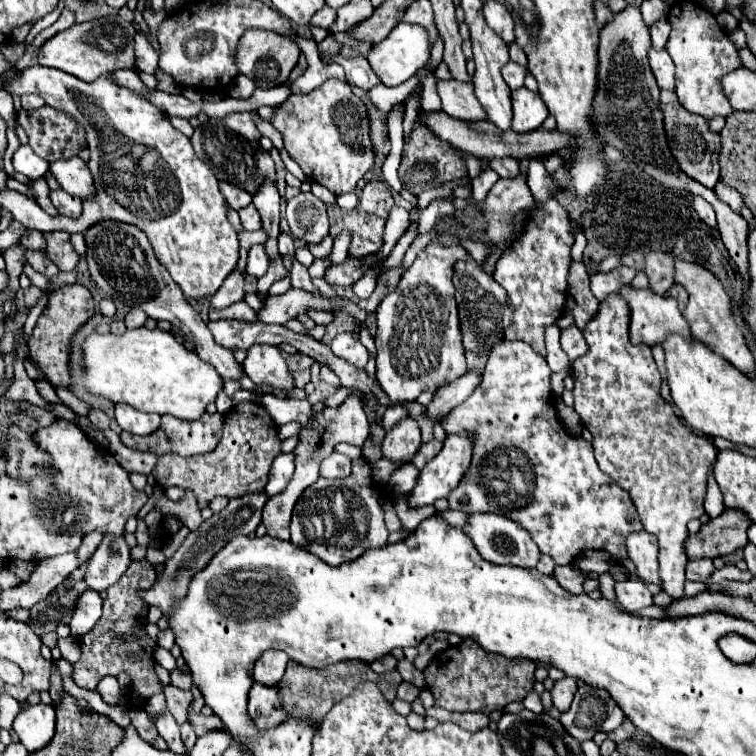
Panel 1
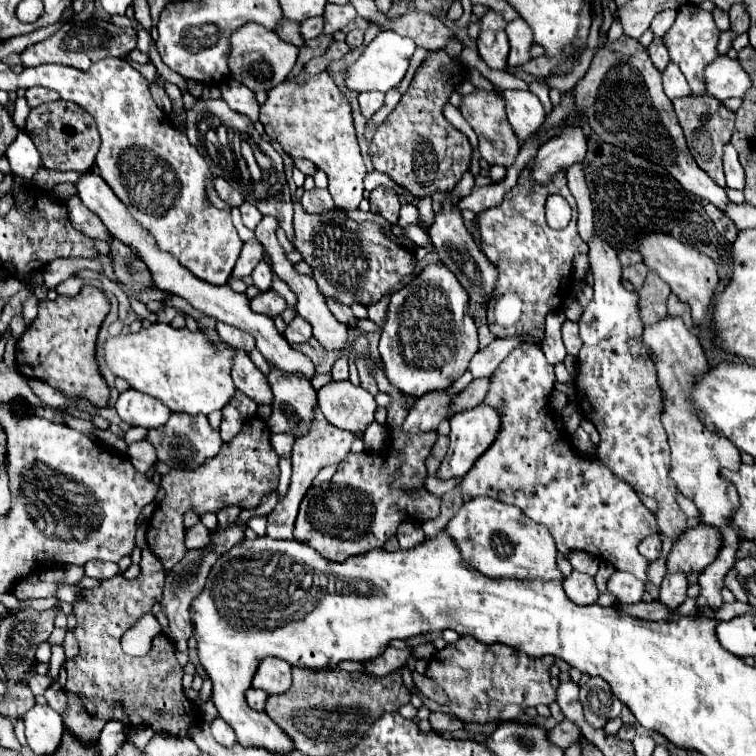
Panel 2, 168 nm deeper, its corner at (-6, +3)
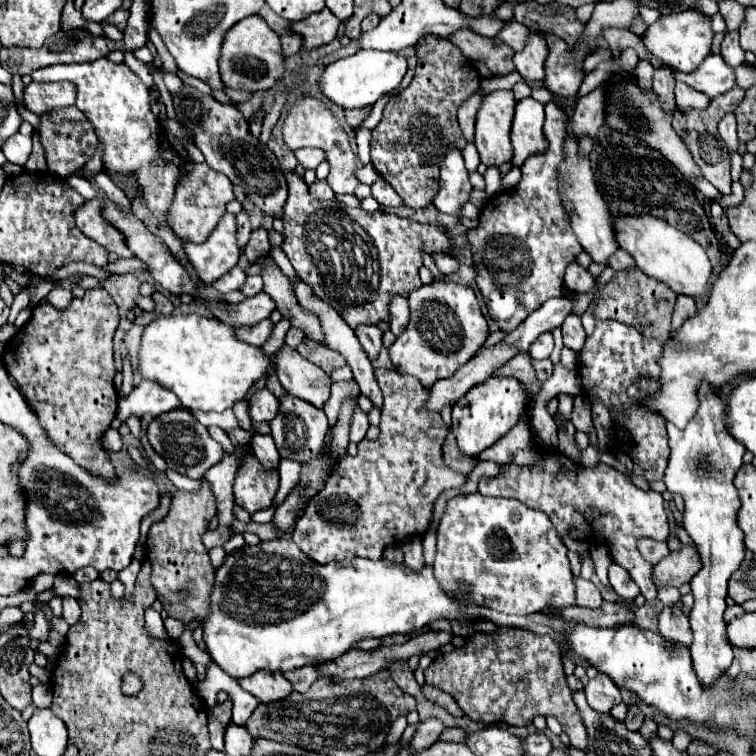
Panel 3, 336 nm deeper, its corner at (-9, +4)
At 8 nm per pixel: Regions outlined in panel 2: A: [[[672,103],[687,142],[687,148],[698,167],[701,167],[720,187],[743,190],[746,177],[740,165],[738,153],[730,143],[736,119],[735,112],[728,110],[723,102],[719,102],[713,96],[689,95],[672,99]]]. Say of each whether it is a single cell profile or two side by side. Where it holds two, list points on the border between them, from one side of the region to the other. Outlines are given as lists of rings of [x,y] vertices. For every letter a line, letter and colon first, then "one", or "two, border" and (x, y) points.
A: two, border (729, 143), (723, 148), (721, 159), (726, 186)

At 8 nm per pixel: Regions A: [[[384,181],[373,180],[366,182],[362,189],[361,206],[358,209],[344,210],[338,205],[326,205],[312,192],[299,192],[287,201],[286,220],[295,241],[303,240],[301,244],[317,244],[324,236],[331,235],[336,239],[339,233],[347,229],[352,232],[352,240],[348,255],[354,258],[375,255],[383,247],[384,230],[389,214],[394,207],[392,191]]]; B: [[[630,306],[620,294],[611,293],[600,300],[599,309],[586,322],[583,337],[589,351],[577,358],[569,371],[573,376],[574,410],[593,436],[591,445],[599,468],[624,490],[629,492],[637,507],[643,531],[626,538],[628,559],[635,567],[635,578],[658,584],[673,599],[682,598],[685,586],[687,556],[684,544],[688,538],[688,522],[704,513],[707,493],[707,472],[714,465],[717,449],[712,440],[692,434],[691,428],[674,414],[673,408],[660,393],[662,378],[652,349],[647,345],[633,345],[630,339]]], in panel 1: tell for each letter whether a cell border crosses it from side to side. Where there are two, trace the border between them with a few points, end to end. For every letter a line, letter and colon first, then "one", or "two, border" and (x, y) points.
A: two, border (327, 205), (327, 220), (329, 234)
B: two, border (643, 529), (650, 532), (657, 541), (657, 572), (660, 584)

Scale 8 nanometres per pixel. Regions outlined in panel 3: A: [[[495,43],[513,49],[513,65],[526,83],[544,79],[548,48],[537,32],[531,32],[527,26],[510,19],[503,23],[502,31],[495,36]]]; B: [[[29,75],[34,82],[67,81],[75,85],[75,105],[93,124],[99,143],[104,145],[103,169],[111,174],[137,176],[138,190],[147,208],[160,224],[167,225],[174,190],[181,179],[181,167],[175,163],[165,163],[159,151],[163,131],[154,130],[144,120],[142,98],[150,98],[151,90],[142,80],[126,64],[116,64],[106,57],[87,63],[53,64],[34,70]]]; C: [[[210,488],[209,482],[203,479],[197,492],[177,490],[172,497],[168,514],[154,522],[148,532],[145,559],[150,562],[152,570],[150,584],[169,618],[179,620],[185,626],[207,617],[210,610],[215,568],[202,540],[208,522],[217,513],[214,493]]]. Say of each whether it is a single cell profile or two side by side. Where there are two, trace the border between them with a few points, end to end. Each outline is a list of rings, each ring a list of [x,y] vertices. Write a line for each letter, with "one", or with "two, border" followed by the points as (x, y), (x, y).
A: two, border (532, 32), (526, 39), (525, 45), (520, 50), (514, 52)
B: one
C: one

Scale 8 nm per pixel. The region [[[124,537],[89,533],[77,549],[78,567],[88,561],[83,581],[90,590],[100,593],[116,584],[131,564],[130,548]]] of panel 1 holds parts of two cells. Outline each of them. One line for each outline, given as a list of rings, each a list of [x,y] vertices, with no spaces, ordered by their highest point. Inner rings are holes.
[[[89,533],[83,537],[83,540],[81,542],[81,546],[79,546],[79,549],[77,549],[77,561],[78,567],[81,567],[83,563],[91,559],[91,556],[93,556],[95,550],[97,550],[97,547],[101,544],[101,541],[103,541],[104,535],[101,535],[101,533]]]
[[[104,535],[86,565],[83,581],[90,590],[100,593],[116,584],[131,564],[130,548],[124,537]]]

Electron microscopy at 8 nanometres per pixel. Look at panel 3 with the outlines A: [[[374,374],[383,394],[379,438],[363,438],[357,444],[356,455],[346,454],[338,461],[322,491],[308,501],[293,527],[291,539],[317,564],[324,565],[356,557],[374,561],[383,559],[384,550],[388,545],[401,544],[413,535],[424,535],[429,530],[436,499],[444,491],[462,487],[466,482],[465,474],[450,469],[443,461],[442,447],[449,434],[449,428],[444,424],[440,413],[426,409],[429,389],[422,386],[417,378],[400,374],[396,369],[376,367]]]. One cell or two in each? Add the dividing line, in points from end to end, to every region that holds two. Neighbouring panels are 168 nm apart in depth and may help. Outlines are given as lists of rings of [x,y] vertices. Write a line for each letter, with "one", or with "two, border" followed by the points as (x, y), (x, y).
A: one

